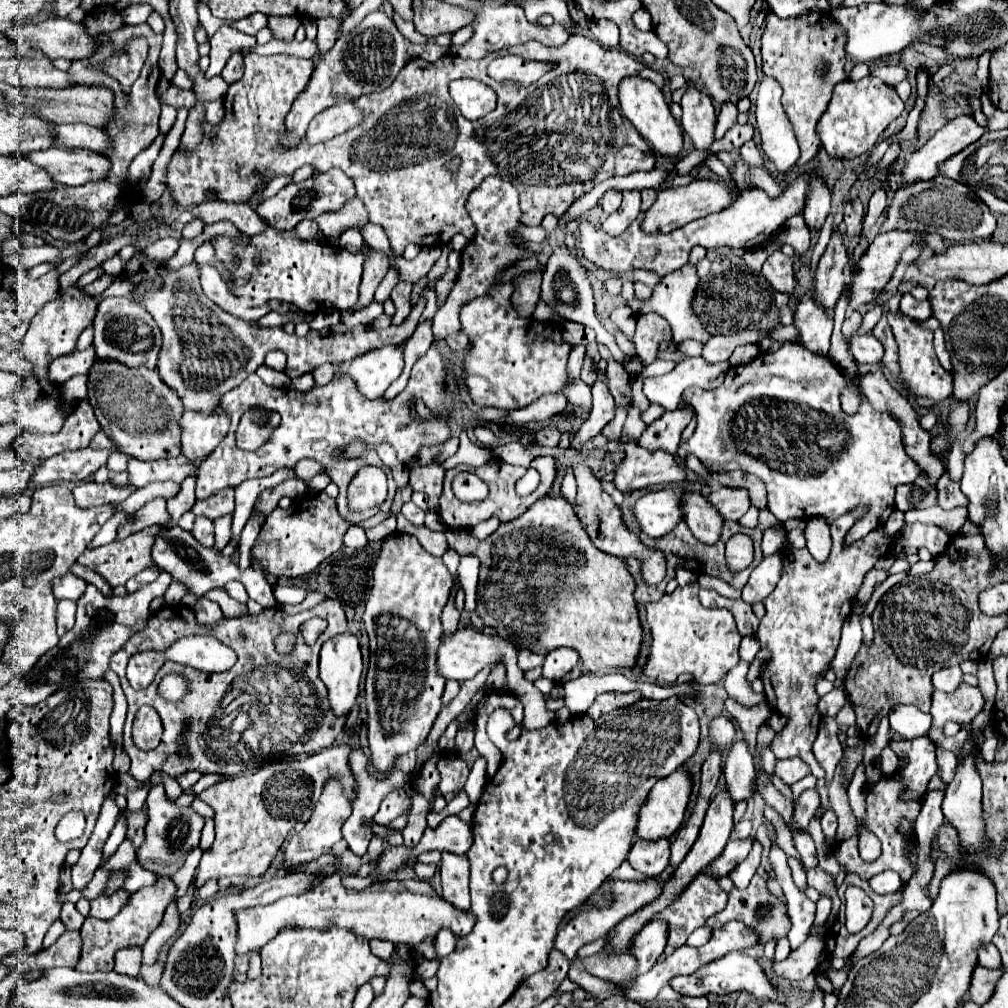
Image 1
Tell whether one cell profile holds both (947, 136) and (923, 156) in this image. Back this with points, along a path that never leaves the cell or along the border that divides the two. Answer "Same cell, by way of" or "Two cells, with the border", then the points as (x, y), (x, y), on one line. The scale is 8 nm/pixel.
Same cell, by way of (939, 149)

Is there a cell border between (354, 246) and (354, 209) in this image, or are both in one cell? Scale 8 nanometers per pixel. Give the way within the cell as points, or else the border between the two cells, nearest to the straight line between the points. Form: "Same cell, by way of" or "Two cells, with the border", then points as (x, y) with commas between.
Two cells, with the border (338, 238), (340, 238), (342, 233), (344, 233), (344, 231), (346, 231), (347, 229), (357, 229), (361, 232)

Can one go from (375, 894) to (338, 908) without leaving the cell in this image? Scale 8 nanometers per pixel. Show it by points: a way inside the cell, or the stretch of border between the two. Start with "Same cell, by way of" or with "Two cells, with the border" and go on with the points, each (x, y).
Same cell, by way of (355, 904)

